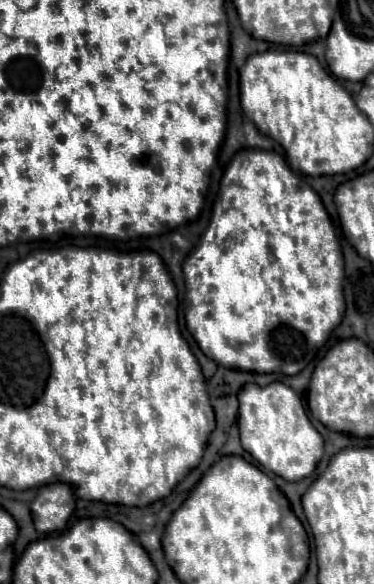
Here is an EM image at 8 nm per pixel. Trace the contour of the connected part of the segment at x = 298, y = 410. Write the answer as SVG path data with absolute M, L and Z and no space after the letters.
M280 381L266 387L246 383L238 391L238 429L242 447L268 471L286 481L300 481L308 477L324 455L324 439L310 423L302 399Z

